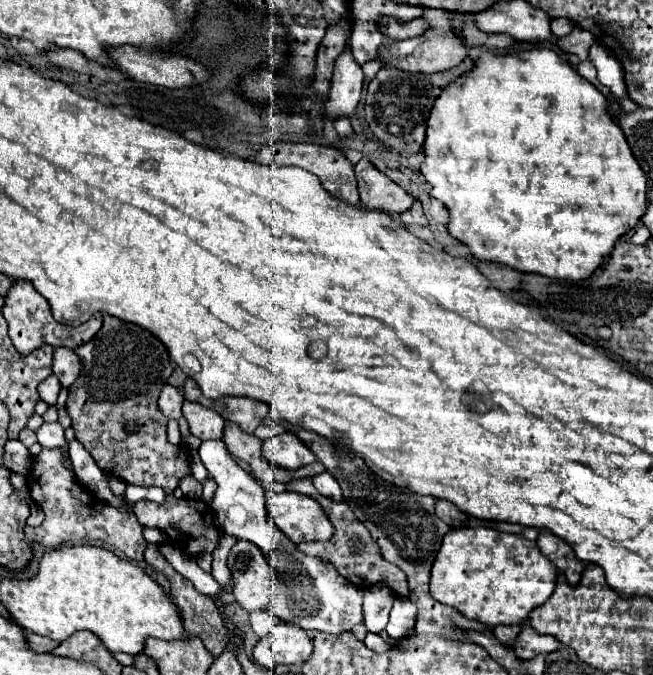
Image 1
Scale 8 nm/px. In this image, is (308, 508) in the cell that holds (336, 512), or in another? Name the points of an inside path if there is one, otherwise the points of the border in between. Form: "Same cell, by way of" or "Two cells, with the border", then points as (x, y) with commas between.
Two cells, with the border (287, 490), (311, 496), (321, 504), (334, 527), (333, 536), (327, 542), (323, 542)

